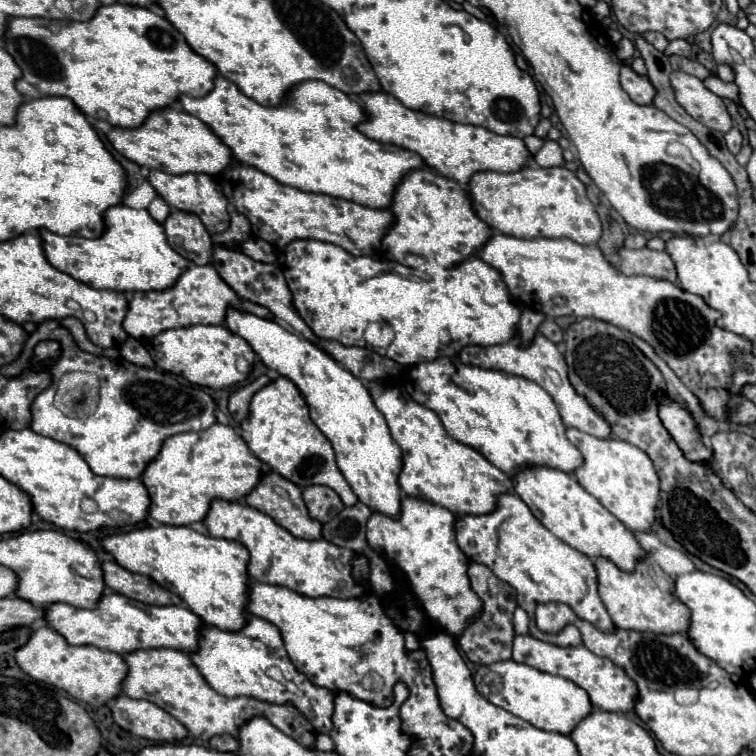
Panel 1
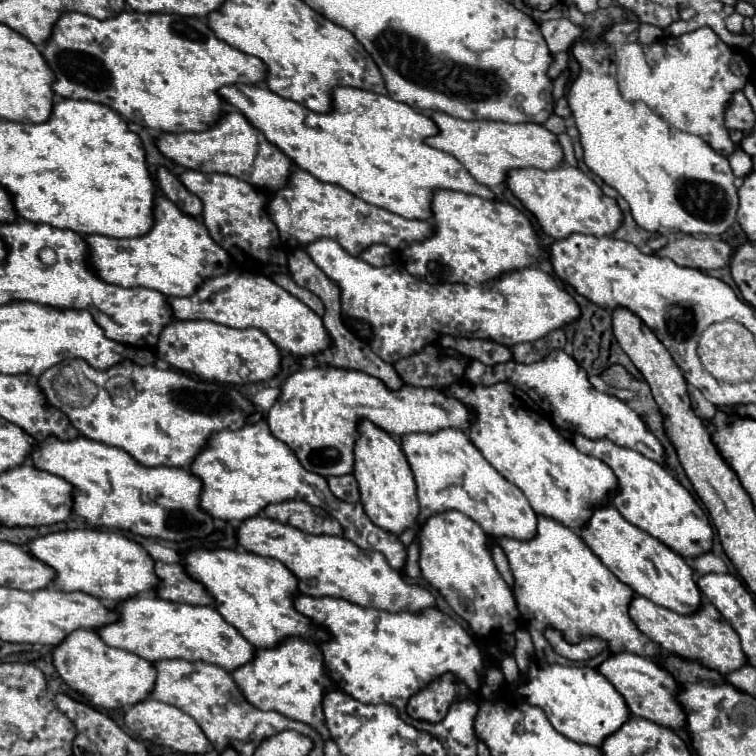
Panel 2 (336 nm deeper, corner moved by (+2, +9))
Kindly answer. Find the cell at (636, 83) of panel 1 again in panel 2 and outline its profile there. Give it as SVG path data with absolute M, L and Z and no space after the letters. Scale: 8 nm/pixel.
M698 28L698 30L694 30L690 34L682 34L678 38L670 36L670 46L664 42L654 42L650 46L644 46L638 42L624 44L618 50L616 64L618 64L620 92L628 102L648 104L658 116L666 118L666 122L670 122L670 126L674 126L682 132L698 134L704 142L708 142L722 156L730 156L736 150L736 146L730 140L728 130L724 126L724 108L732 100L732 94L736 90L742 90L746 80L754 76L754 62L748 58L748 54L744 58L742 52L726 46L710 28Z

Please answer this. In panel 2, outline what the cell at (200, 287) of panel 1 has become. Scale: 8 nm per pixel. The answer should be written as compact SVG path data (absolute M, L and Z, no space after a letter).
M232 270L222 276L206 278L192 296L172 298L170 308L176 320L210 320L230 328L258 328L278 348L294 356L314 356L318 350L330 346L330 336L326 334L320 316L276 282L254 272Z

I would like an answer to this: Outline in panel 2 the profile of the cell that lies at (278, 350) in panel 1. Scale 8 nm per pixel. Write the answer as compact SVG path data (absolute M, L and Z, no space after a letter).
M358 420L358 440L354 444L354 478L360 488L360 502L368 518L386 532L402 534L402 530L416 524L418 518L418 498L412 470L404 458L400 442L372 424L370 420Z

